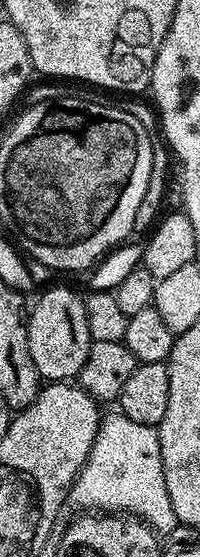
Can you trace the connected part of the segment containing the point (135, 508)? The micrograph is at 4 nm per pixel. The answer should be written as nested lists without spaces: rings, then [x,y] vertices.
[[[120,412],[106,413],[97,429],[95,444],[91,444],[89,458],[69,490],[67,502],[70,507],[78,506],[81,512],[131,514],[168,536],[179,523],[175,508],[171,508],[171,496],[167,496],[156,429],[139,424]]]

